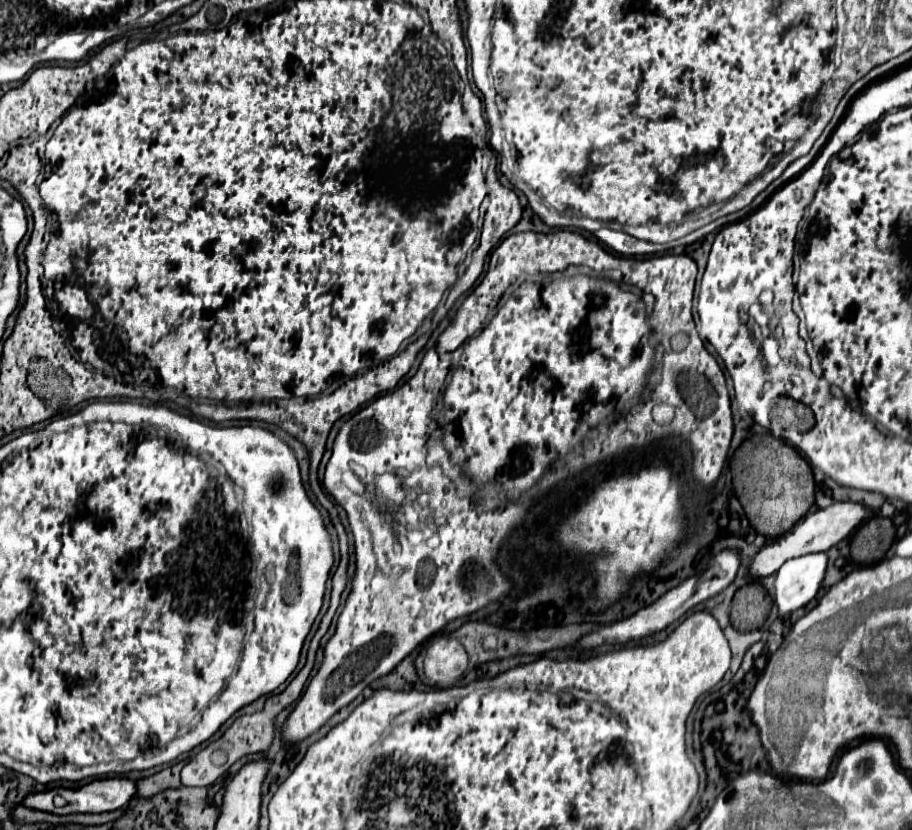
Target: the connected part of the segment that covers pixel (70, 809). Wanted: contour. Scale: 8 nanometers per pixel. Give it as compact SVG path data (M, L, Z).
M106 778L106 780L94 780L82 788L70 790L70 788L56 788L56 790L48 790L42 794L30 794L30 798L26 798L24 806L32 808L32 810L42 810L42 812L52 812L52 814L76 814L76 812L92 812L92 814L100 814L100 812L112 812L118 810L122 806L126 806L132 796L136 794L136 784L128 778Z

